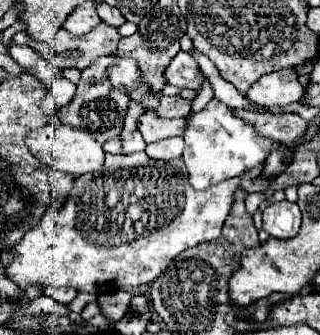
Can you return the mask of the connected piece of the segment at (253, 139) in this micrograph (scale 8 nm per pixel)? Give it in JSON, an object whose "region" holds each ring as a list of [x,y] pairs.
{"region":[[[213,97],[205,109],[189,113],[185,117],[183,141],[183,159],[189,173],[189,185],[197,189],[207,189],[225,179],[233,179],[253,167],[259,167],[273,147],[271,137],[259,135],[255,125],[245,123],[229,105],[225,105],[217,97]]]}

